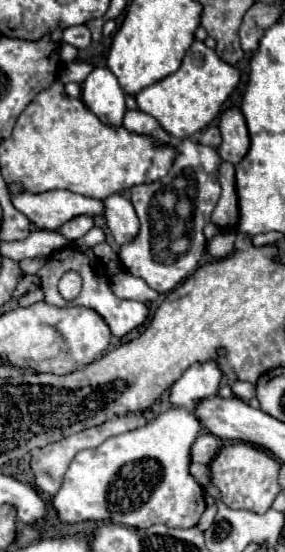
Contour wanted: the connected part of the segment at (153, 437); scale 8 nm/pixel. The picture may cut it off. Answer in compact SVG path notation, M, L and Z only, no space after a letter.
M175 407L149 419L143 429L133 429L131 433L121 433L103 441L95 449L83 449L77 453L63 477L63 485L53 497L53 509L65 525L75 525L83 521L111 521L115 525L127 525L135 529L147 529L151 525L163 523L167 527L195 527L201 513L205 511L203 487L189 473L191 465L191 445L201 435L203 425L191 409Z

